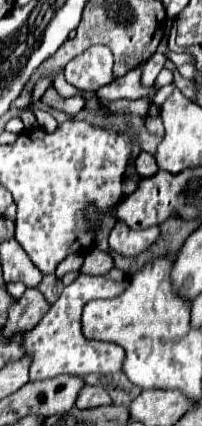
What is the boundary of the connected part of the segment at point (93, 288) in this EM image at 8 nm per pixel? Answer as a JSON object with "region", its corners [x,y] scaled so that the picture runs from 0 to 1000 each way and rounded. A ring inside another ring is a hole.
{"region":[[[550,631],[520,646],[460,650],[460,646],[391,646],[381,660],[361,660],[342,674],[312,678],[292,707],[223,735],[223,744],[193,754],[153,782],[114,786],[114,819],[134,833],[163,838],[153,852],[153,894],[213,894],[213,890],[262,890],[282,880],[431,880],[431,876],[569,876],[599,871],[609,857],[609,819],[589,810],[550,810],[520,800],[460,800],[421,796],[401,782],[401,725],[421,711],[450,702],[530,702],[530,697],[579,697],[629,678],[639,650],[589,636]]]}

